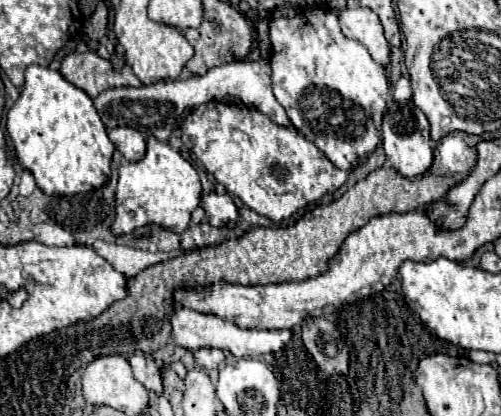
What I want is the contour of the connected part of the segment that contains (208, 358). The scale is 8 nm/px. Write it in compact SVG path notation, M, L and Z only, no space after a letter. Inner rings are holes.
M197 349L193 351L193 357L195 357L195 363L203 369L215 369L225 359L223 351L219 349Z

